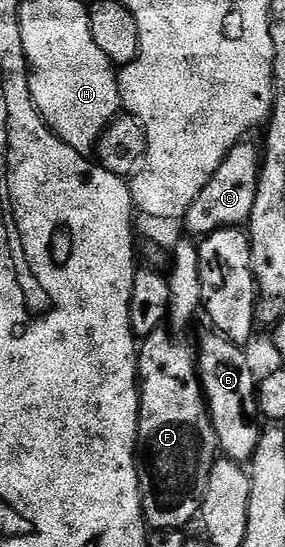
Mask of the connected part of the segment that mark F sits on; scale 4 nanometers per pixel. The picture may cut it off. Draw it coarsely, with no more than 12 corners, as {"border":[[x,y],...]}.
{"border":[[138,350],[138,481],[154,530],[182,530],[219,451],[196,352]]}

